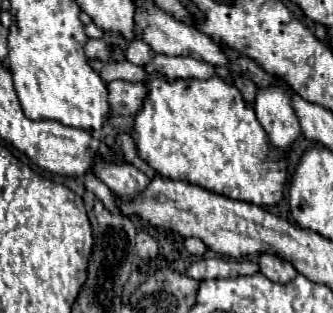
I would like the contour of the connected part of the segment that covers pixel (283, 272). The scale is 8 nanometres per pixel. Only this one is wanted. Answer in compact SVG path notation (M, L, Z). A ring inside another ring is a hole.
M261 254L259 268L261 268L261 274L265 274L269 280L279 284L287 284L297 276L297 270L287 260L273 254Z

